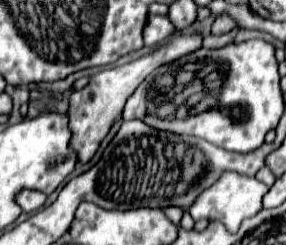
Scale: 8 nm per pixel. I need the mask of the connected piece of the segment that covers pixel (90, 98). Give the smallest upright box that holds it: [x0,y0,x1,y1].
[68,34,202,164]

